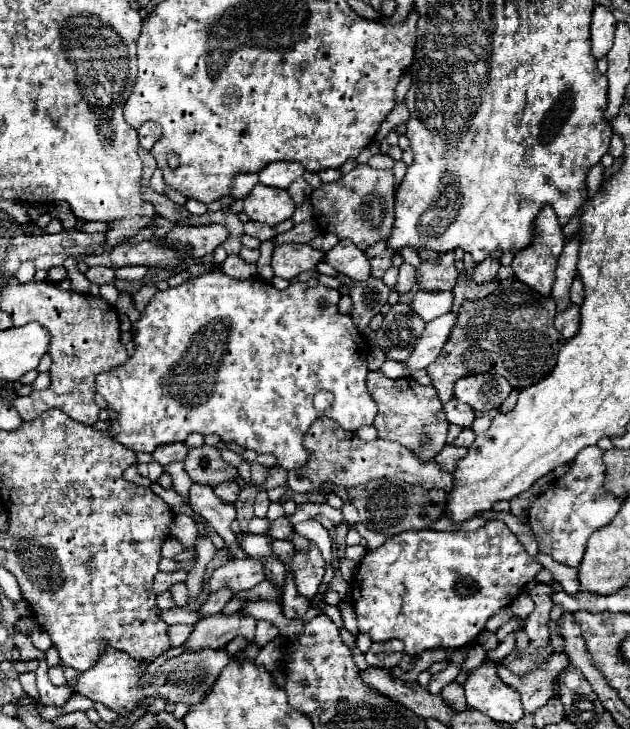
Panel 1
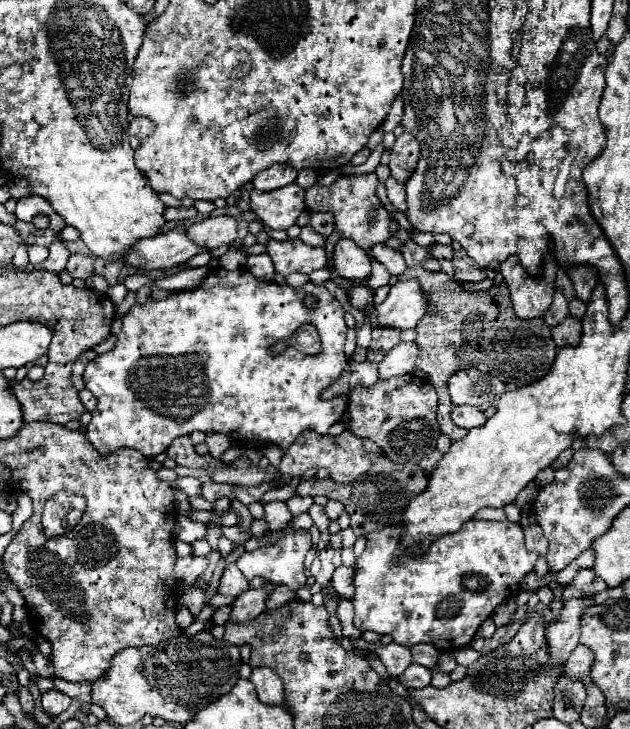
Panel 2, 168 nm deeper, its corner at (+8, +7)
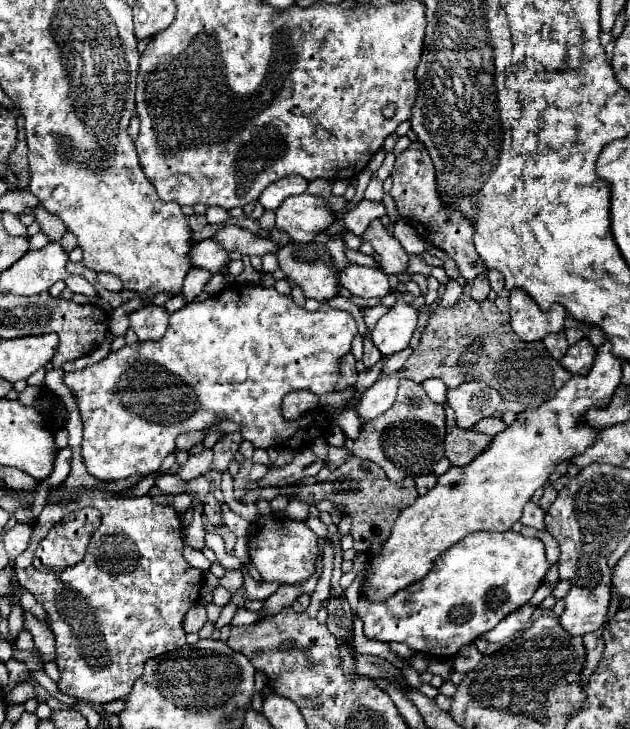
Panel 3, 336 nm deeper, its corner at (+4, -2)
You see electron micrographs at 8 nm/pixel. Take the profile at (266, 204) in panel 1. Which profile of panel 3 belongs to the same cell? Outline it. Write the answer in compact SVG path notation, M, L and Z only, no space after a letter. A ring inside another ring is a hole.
M302 194L302 196L292 196L290 200L282 202L282 208L276 210L276 228L282 228L288 232L288 236L294 242L312 242L316 234L328 230L328 226L336 220L336 212L328 206L328 202L320 196L312 194Z

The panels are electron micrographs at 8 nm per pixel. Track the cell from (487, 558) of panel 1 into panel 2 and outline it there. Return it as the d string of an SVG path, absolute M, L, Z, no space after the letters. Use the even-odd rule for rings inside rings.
M468 521L462 525L460 531L456 533L448 533L448 535L442 535L438 537L436 541L430 543L428 551L424 553L418 545L414 545L412 549L406 549L402 551L402 539L400 539L400 533L402 533L402 527L388 527L386 531L378 531L374 535L368 535L368 545L364 549L364 553L356 559L356 575L354 575L354 627L360 629L360 631L374 631L374 633L380 633L380 635L392 635L392 639L398 643L398 645L404 645L404 647L414 647L418 643L432 643L434 647L438 649L454 649L454 647L460 647L460 645L470 645L470 641L474 639L476 635L476 629L480 627L482 621L486 621L492 611L504 601L508 599L510 595L514 595L518 591L518 583L520 579L534 569L534 563L538 559L536 553L528 553L526 547L524 547L524 533L522 533L522 527L518 523L512 523L512 521Z

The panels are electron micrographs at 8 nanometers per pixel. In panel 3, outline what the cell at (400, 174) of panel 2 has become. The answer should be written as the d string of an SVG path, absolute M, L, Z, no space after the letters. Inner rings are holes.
M412 142L402 154L396 156L396 164L392 170L392 190L390 190L398 214L416 228L416 232L432 246L444 250L458 266L460 276L466 282L472 282L478 274L486 272L486 264L478 256L474 248L474 224L462 216L458 210L446 208L446 202L438 194L438 184L436 184L436 172L432 158L422 142Z

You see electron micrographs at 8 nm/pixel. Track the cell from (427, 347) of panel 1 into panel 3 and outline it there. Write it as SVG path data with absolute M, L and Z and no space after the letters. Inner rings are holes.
M402 372L390 374L390 376L382 376L374 386L370 386L360 404L356 406L356 412L362 420L362 424L366 424L368 420L378 418L380 414L384 414L396 400L396 388L398 388L398 380L402 378Z

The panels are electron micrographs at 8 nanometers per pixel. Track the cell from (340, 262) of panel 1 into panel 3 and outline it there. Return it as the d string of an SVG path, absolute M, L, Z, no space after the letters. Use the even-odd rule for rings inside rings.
M350 264L346 270L342 270L340 284L358 298L384 298L390 294L388 276L380 268Z

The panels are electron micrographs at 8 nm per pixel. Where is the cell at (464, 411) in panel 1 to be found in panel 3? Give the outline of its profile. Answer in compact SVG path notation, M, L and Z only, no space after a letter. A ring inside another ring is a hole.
M492 416L492 418L486 418L486 420L480 420L480 422L474 426L474 430L476 430L476 432L490 434L490 436L496 436L496 434L500 434L504 428L506 428L506 424L502 422L502 418L496 418L496 416Z

